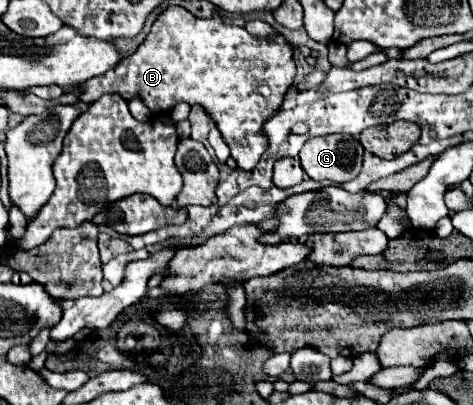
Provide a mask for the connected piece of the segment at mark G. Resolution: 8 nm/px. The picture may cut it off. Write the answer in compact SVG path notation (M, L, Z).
M322 135L308 139L298 157L310 179L340 185L360 173L362 153L360 141L352 135Z

